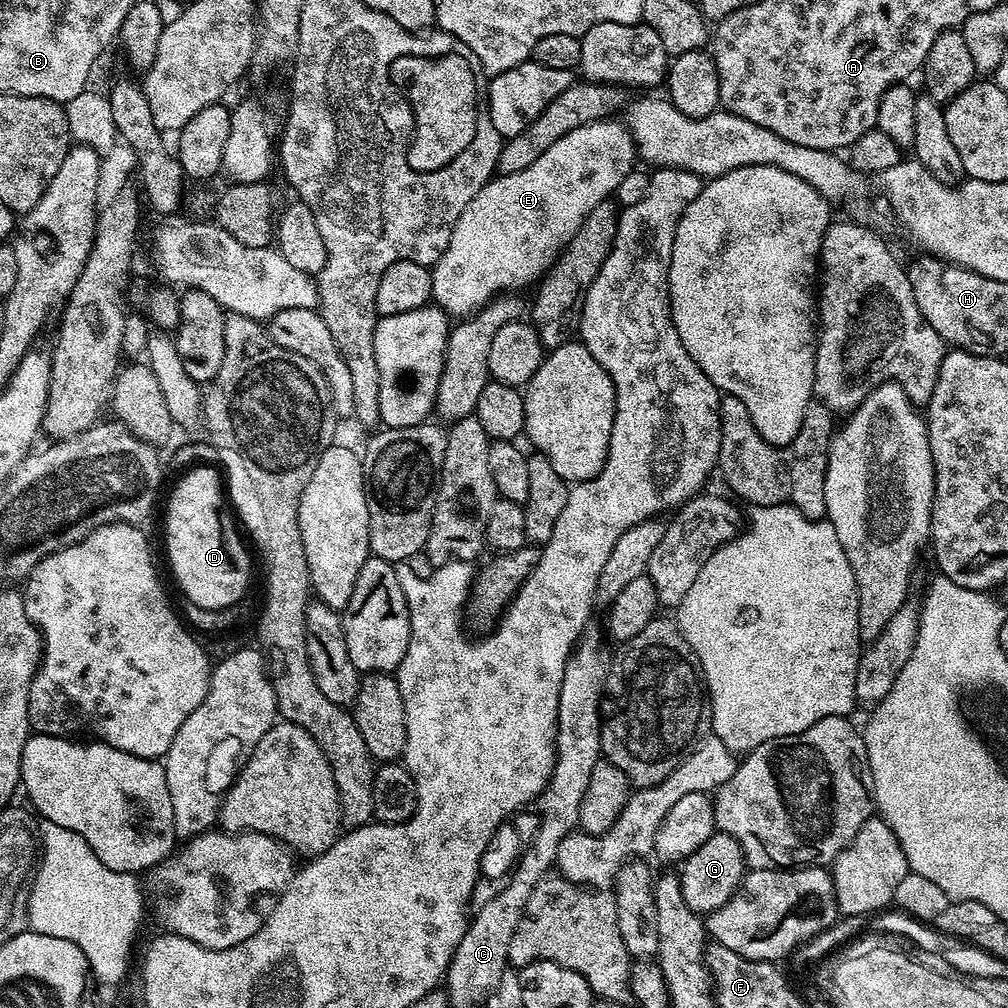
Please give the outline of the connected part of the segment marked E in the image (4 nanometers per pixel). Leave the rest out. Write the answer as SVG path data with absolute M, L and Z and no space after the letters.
M616 118L595 120L578 130L570 130L538 158L526 170L514 174L496 174L472 201L462 210L458 222L452 228L448 249L440 260L431 265L432 300L452 318L472 315L493 298L509 290L520 290L527 284L535 285L550 268L556 257L574 238L584 219L594 206L605 203L608 195L623 185L623 179L637 167L638 157L632 133L627 123Z

